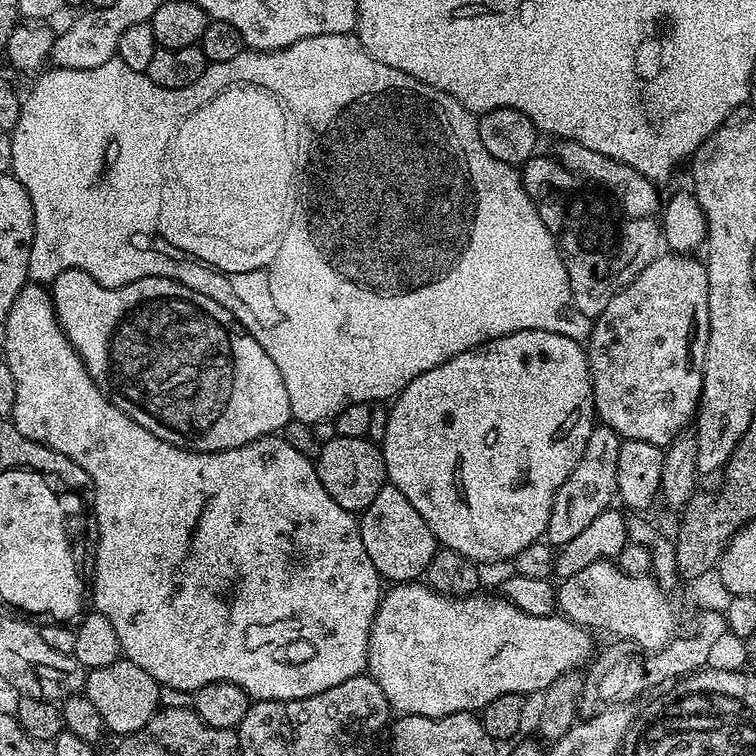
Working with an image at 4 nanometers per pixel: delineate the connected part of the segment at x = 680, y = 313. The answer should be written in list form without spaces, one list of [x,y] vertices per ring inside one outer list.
[[[661,254],[642,270],[622,291],[610,298],[610,306],[602,310],[602,314],[595,317],[592,325],[592,333],[586,341],[588,353],[588,365],[592,375],[592,397],[599,423],[605,428],[614,430],[619,436],[626,440],[637,440],[638,442],[650,442],[654,446],[666,449],[681,435],[684,427],[693,423],[696,409],[700,407],[700,391],[702,390],[702,378],[704,377],[704,355],[708,345],[708,327],[710,326],[710,310],[708,309],[708,279],[704,269],[703,259],[692,254]]]

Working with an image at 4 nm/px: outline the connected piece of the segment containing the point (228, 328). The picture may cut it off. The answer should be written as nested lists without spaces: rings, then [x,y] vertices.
[[[71,268],[65,272],[59,272],[55,280],[51,281],[50,291],[52,304],[56,307],[56,317],[64,333],[67,334],[69,342],[74,346],[76,353],[82,358],[90,378],[104,391],[109,402],[118,406],[122,414],[134,418],[138,426],[146,426],[150,434],[162,438],[162,442],[170,442],[179,448],[185,448],[191,452],[221,452],[222,450],[234,450],[238,446],[246,446],[263,436],[283,433],[288,421],[292,419],[290,410],[290,394],[286,394],[286,382],[282,382],[282,374],[270,354],[258,346],[258,342],[245,330],[240,323],[214,298],[206,298],[206,294],[198,294],[186,286],[182,286],[177,280],[170,278],[142,278],[138,282],[130,282],[121,288],[107,288],[92,280],[90,274],[86,274],[77,268]]]

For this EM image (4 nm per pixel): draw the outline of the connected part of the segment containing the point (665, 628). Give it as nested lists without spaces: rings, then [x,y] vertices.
[[[612,560],[590,562],[590,566],[586,566],[586,570],[578,570],[578,574],[560,580],[556,589],[556,607],[559,615],[574,621],[581,628],[589,630],[601,628],[602,631],[609,632],[612,636],[621,636],[622,639],[637,644],[637,646],[632,646],[645,653],[657,652],[677,635],[676,612],[672,609],[668,598],[670,598],[669,593],[661,589],[651,575],[631,576],[620,567],[619,563]]]

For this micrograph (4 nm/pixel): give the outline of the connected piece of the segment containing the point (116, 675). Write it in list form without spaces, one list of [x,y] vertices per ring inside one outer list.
[[[126,658],[115,660],[110,666],[93,668],[84,677],[83,695],[94,702],[98,714],[102,714],[104,727],[109,733],[117,732],[117,737],[123,738],[142,731],[146,722],[161,707],[160,692],[161,685],[157,684],[142,666],[130,662]]]

